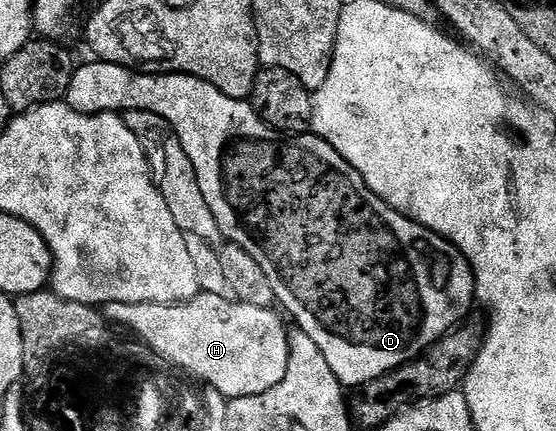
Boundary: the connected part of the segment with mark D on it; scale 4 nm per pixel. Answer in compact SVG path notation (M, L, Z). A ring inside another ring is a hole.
M93 59L90 62L90 65L78 64L74 68L71 87L66 91L64 100L80 113L120 114L122 111L138 109L139 111L151 111L166 121L170 130L179 139L183 151L187 151L187 159L191 159L191 167L195 167L199 187L203 190L203 199L207 199L207 207L211 207L211 215L215 215L215 223L219 223L222 238L230 245L243 247L243 251L247 251L247 255L251 255L251 259L255 259L255 263L259 263L259 267L263 267L263 272L267 274L267 280L271 283L271 291L275 291L277 296L276 304L282 305L280 308L286 314L289 312L297 320L296 328L311 335L315 347L319 347L319 351L323 351L323 359L327 359L327 367L331 367L331 371L335 371L342 386L363 387L367 383L403 367L408 361L414 361L425 350L430 349L440 337L458 328L464 322L461 320L468 315L469 308L474 308L477 284L473 278L473 269L467 263L464 255L449 241L436 236L418 221L404 217L383 199L375 196L359 175L359 171L355 171L355 167L351 167L347 163L347 159L343 159L343 155L339 155L339 151L335 151L335 147L331 147L331 143L327 143L316 135L293 135L288 139L281 140L285 142L261 137L263 122L248 100L231 99L227 95L223 95L223 91L219 91L219 87L211 87L211 83L198 77L192 77L186 73L138 73L136 69L125 69L122 65L107 63L100 59Z

